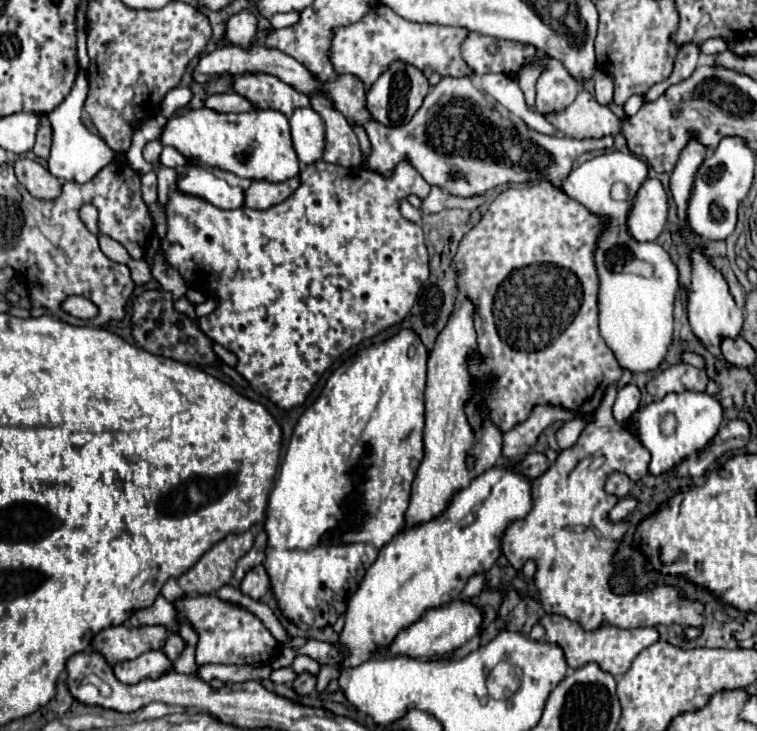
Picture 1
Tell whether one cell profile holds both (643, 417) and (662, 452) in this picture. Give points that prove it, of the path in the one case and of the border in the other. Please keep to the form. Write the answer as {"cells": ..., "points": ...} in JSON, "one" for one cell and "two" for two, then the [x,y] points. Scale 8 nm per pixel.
{"cells":"one","points":[[651,435]]}

